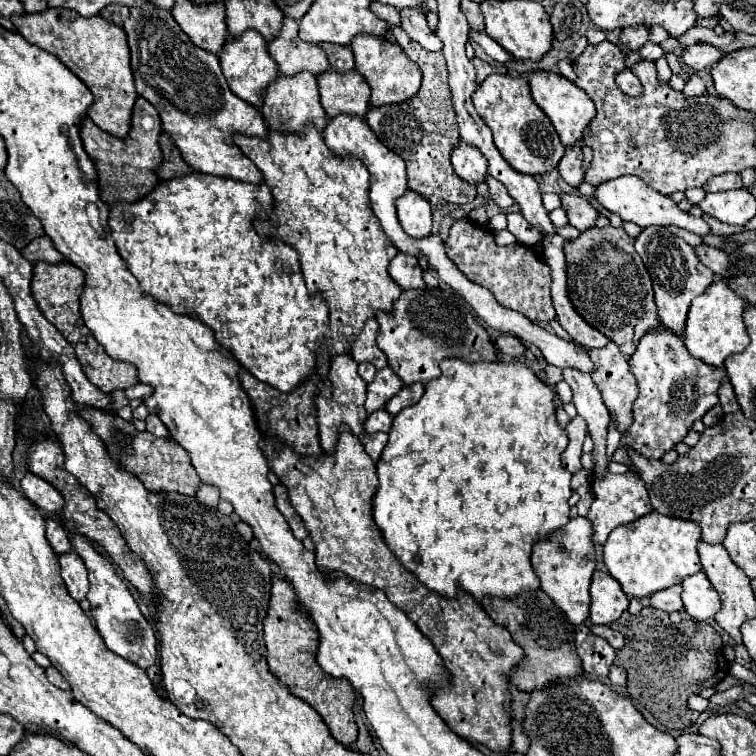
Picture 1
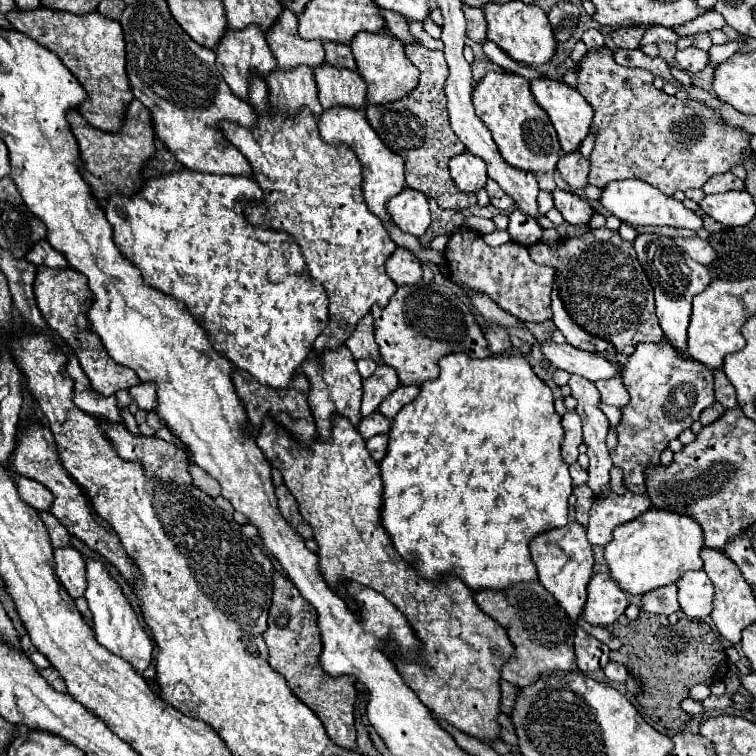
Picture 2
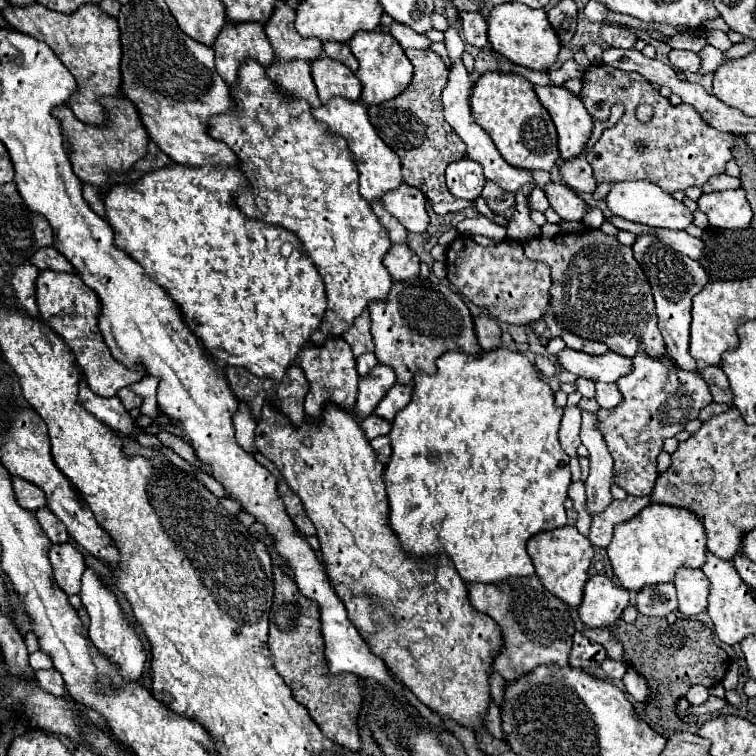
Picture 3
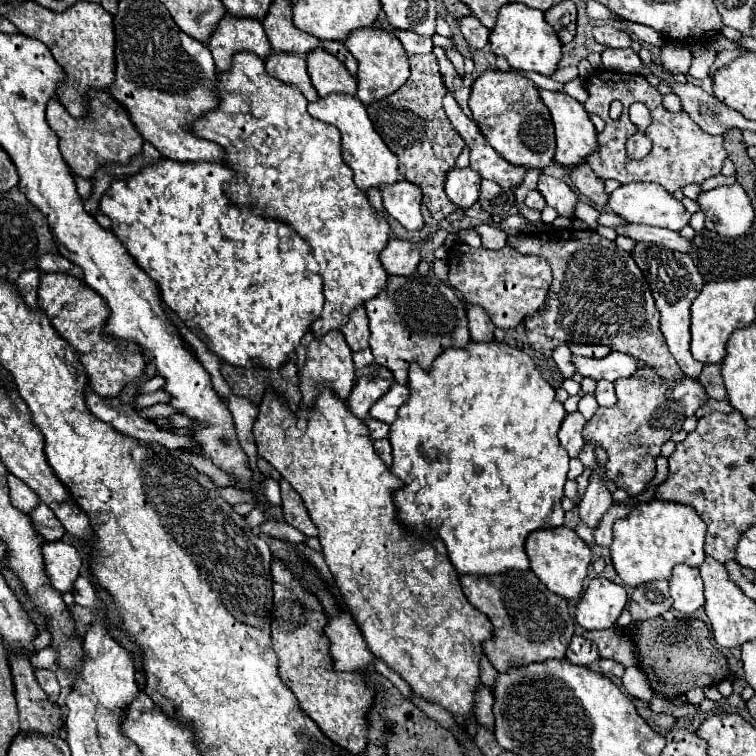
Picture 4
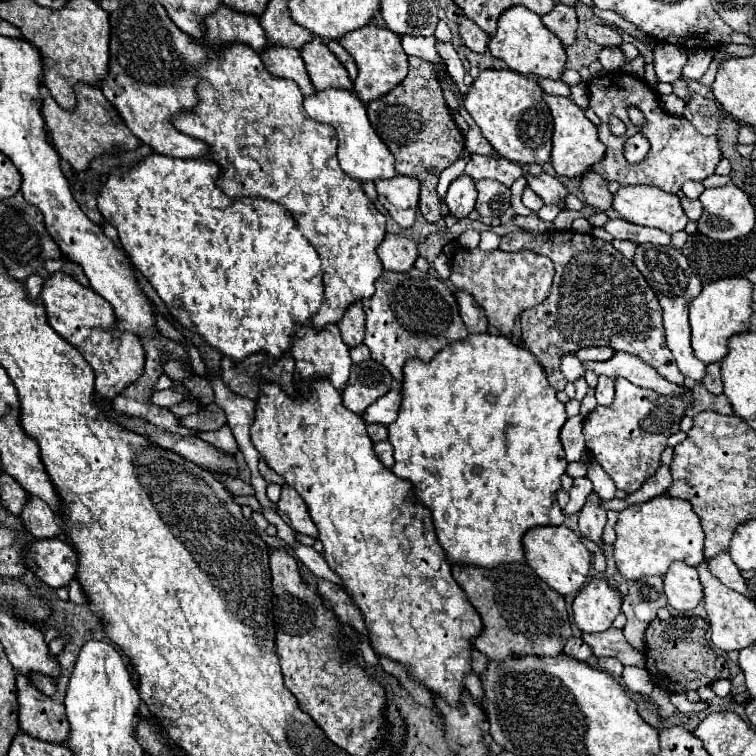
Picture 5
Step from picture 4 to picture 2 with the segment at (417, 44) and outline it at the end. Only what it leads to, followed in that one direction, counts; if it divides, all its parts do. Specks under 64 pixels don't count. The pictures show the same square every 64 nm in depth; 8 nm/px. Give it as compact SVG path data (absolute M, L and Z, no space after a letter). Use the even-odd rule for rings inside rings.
M380 8L380 14L384 16L386 26L390 28L390 32L392 32L398 40L404 40L404 42L414 42L414 38L412 38L412 36L410 36L410 32L408 32L408 22L406 22L400 14L396 14L396 12L388 12L386 8L384 8L384 10Z

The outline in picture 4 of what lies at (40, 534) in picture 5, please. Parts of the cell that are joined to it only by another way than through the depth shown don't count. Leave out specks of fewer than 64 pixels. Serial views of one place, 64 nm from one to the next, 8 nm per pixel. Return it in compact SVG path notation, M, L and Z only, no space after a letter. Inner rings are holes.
M40 502L40 504L36 506L36 510L30 512L30 518L32 518L32 522L34 522L36 532L38 532L44 540L56 542L56 540L62 540L62 538L64 538L64 534L66 534L64 526L60 524L60 520L54 516L54 512L52 512L44 502Z

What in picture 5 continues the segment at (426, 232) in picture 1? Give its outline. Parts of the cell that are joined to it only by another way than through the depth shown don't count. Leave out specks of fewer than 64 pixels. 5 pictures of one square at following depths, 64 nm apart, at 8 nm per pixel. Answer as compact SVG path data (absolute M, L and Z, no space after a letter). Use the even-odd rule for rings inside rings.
M394 176L392 180L378 180L376 190L380 204L402 228L412 228L416 224L420 196L418 180L408 176Z

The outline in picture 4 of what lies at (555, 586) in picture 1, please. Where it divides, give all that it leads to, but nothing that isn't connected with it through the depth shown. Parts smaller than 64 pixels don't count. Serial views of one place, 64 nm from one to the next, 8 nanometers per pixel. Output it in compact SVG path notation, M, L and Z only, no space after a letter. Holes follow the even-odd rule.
M566 526L536 530L526 540L526 554L530 558L532 572L546 584L546 588L554 594L560 594L566 600L578 600L584 588L584 578L588 574L588 566L594 558L592 548Z

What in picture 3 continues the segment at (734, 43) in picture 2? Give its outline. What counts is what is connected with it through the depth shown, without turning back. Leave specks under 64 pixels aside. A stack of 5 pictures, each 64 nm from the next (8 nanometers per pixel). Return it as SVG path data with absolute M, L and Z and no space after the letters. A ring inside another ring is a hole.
M706 46L700 52L700 58L702 58L702 66L700 66L698 72L714 72L726 60L724 52L718 50L718 48L714 48L714 46Z

